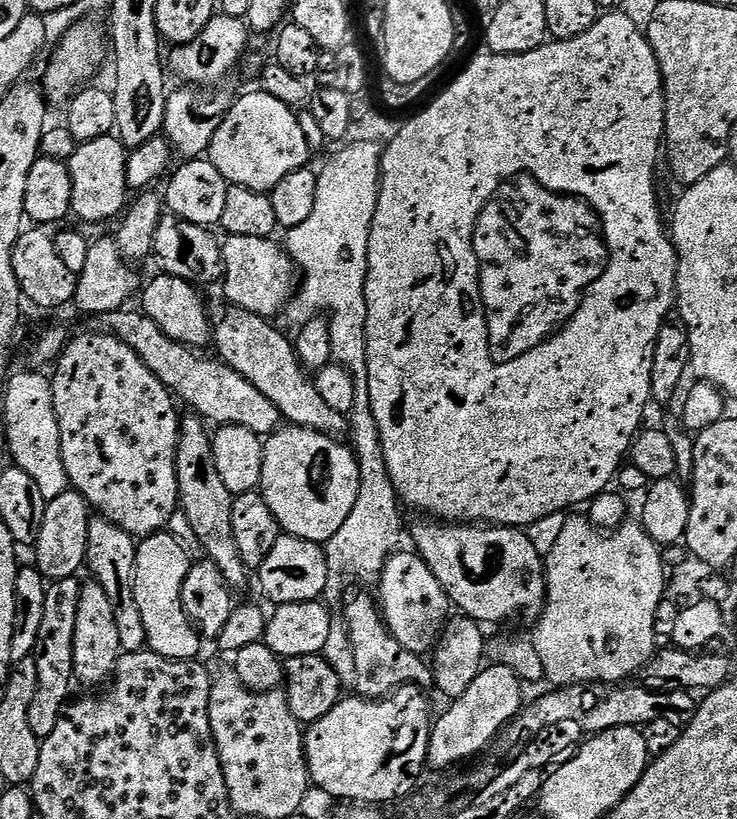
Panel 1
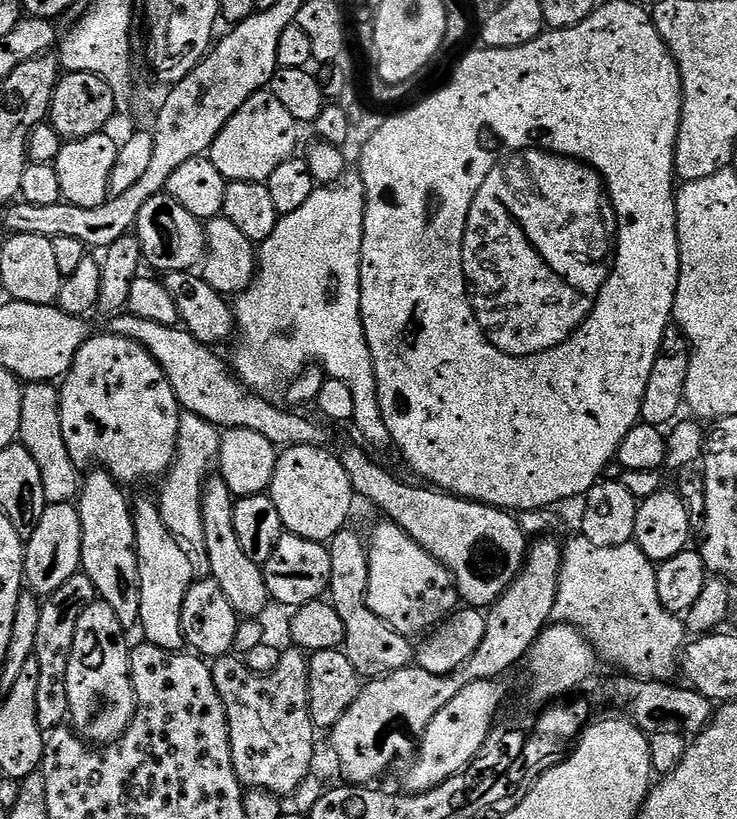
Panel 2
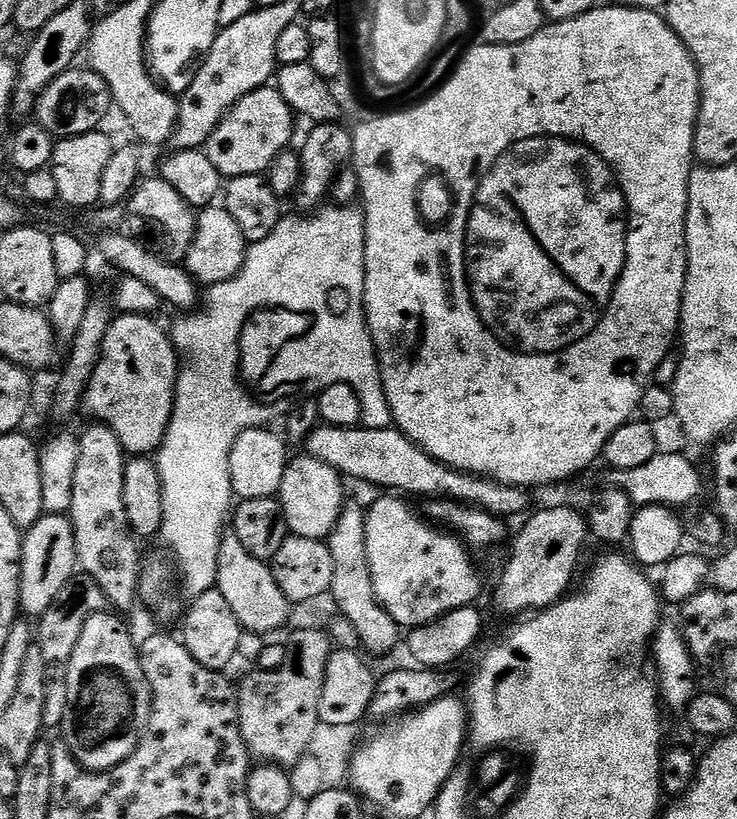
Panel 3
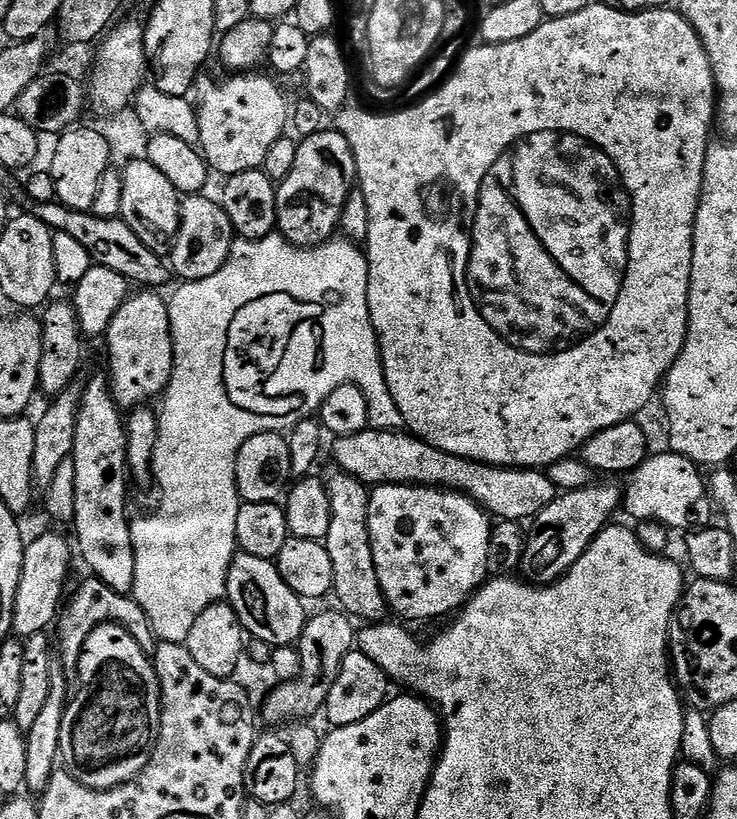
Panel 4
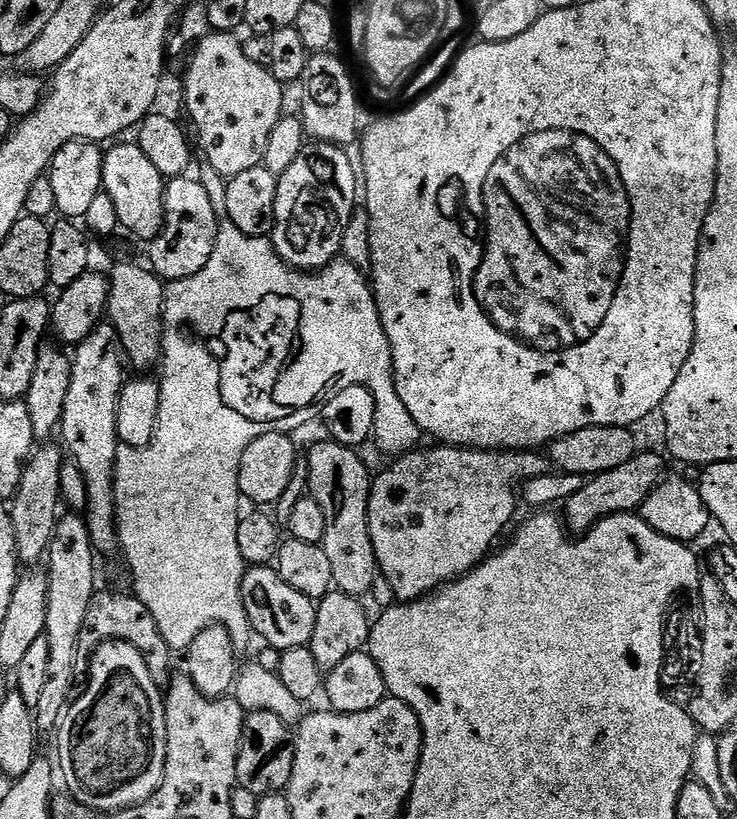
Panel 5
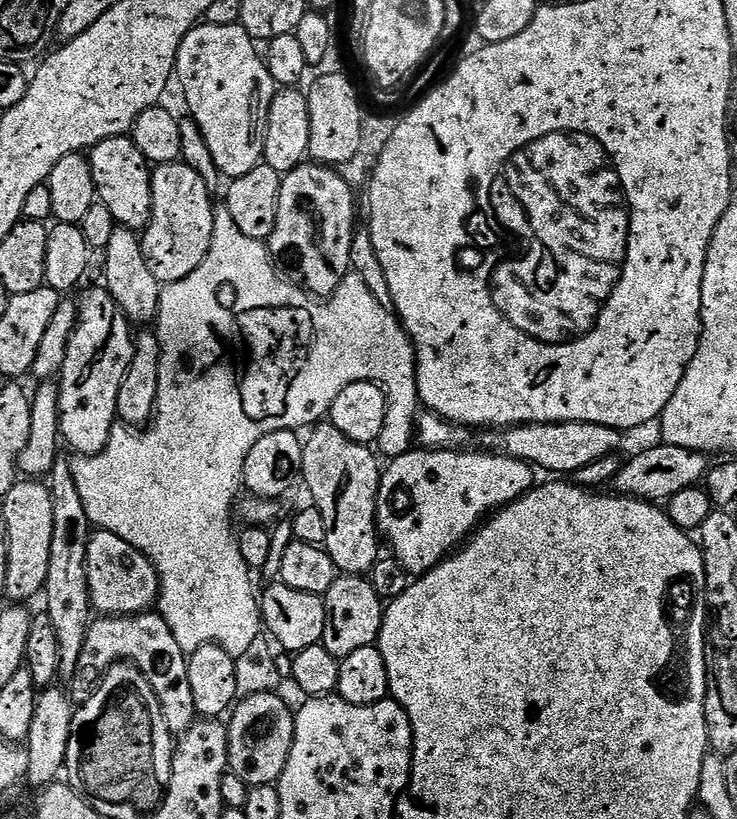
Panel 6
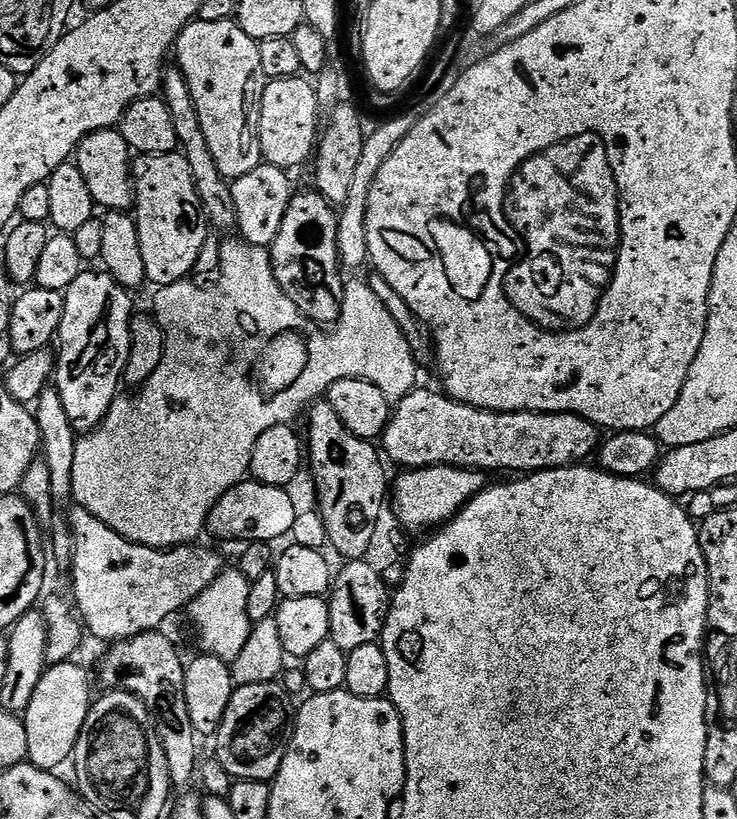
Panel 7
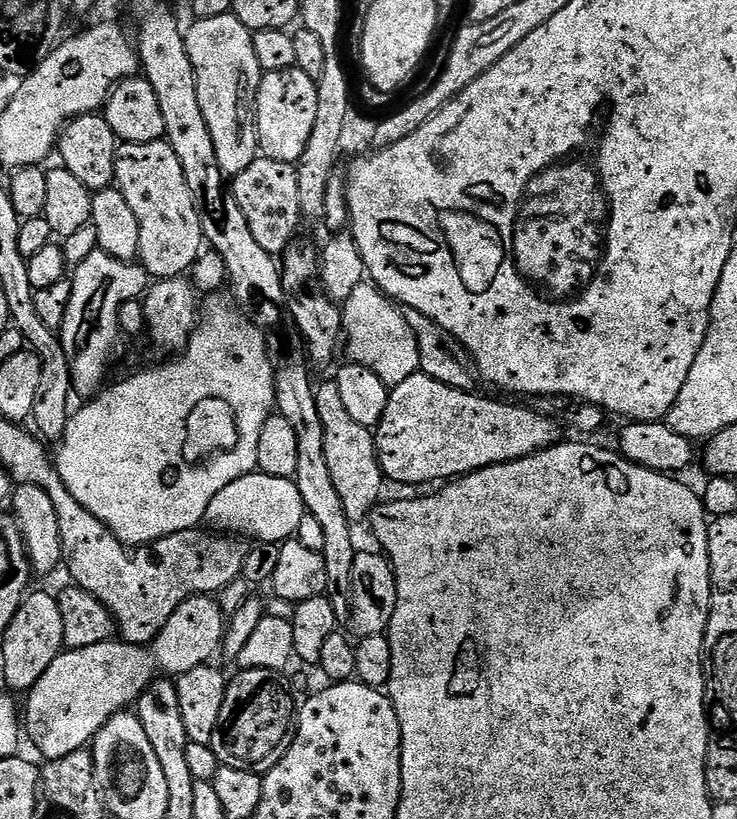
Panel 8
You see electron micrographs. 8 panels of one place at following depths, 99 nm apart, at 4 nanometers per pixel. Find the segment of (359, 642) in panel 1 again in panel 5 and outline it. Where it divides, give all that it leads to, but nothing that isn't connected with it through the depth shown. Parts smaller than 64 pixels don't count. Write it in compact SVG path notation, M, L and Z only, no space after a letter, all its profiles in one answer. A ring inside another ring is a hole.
M324 438L321 444L314 445L306 452L306 459L309 464L307 491L311 499L322 506L322 514L326 514L326 534L322 547L326 550L326 558L330 558L332 583L347 596L364 598L375 586L376 580L378 584L378 569L368 529L368 503L374 476L372 472L368 473L360 454L357 449Z

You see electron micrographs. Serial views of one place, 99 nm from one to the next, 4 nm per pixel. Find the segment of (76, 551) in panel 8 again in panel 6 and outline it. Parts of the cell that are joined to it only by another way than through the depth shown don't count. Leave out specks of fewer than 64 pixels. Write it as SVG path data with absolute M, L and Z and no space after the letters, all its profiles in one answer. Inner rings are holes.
M98 530L88 539L87 584L91 607L99 615L129 616L147 611L160 591L156 568L136 548L113 532Z

